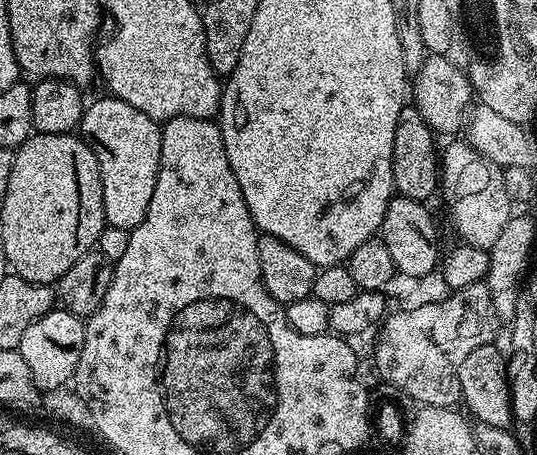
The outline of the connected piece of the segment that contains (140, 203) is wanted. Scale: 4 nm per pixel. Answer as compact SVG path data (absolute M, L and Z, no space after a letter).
M112 95L104 96L86 104L79 133L99 163L105 224L130 230L143 223L151 195L155 195L161 154L161 125L143 115L143 111L131 107L131 103Z

